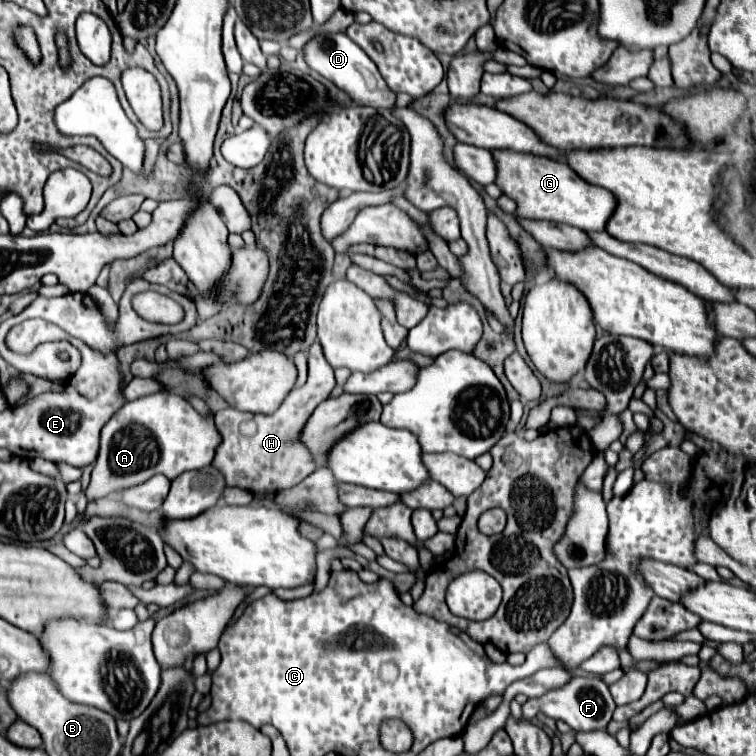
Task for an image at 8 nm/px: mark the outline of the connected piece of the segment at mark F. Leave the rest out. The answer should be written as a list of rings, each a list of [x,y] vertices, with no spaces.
[[[573,676],[569,684],[565,684],[563,688],[551,690],[541,698],[531,698],[527,700],[523,706],[523,718],[525,720],[533,720],[537,716],[537,712],[545,712],[547,716],[553,716],[555,720],[565,720],[575,732],[593,732],[593,730],[605,730],[613,710],[615,710],[615,702],[611,700],[609,688],[605,682],[601,682],[597,676]]]

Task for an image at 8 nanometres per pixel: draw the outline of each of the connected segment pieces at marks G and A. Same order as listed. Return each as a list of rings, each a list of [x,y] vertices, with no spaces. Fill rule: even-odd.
[[[493,150],[497,178],[495,184],[499,190],[517,202],[517,216],[531,218],[531,220],[551,220],[589,230],[605,230],[607,218],[611,218],[615,210],[615,196],[605,188],[593,186],[579,178],[565,162],[537,156],[537,154],[523,154],[515,150]]]
[[[159,392],[127,402],[101,430],[101,448],[93,464],[91,484],[85,490],[87,500],[117,494],[155,474],[175,480],[187,470],[209,466],[215,450],[221,444],[221,434],[215,428],[213,412],[201,416],[187,400],[177,394]]]

